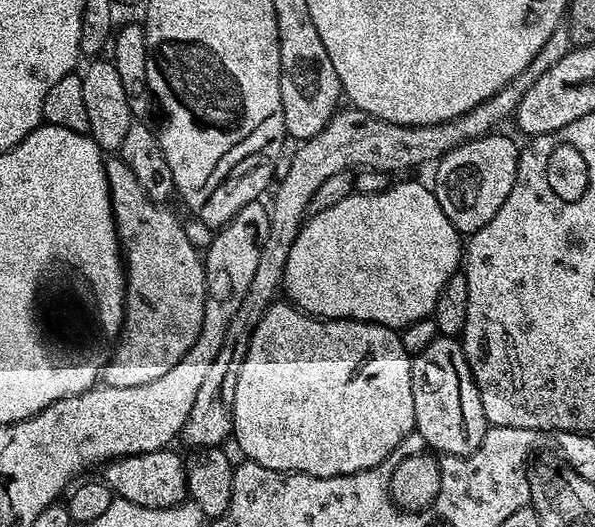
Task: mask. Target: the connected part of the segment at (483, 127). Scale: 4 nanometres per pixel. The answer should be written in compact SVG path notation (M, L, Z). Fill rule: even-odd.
M563 23L548 35L548 43L536 51L536 59L516 79L512 79L496 95L484 99L467 113L456 115L450 121L437 121L434 125L397 125L391 121L380 119L376 115L366 113L353 107L339 108L333 119L326 124L320 135L312 135L312 139L301 142L292 155L292 163L284 178L276 181L273 190L274 202L269 202L270 222L268 231L260 241L260 263L256 263L256 275L252 275L252 284L248 286L248 295L240 299L240 307L232 323L228 323L228 332L224 335L224 347L212 359L212 367L196 391L196 400L192 402L192 411L184 423L180 437L190 447L197 449L221 446L222 440L229 438L234 431L234 404L236 403L236 379L240 379L240 367L244 367L244 355L248 355L248 347L252 343L254 328L264 319L271 305L279 300L283 288L282 276L288 263L288 251L292 251L292 243L296 243L296 235L302 230L310 213L312 195L329 177L337 173L357 170L359 167L376 169L380 173L393 175L401 169L414 169L425 161L437 163L444 155L448 155L456 147L481 137L491 136L494 129L505 117L513 118L518 105L524 99L528 89L548 71L548 67L556 67L564 55L575 48L572 35L568 35L568 27Z

